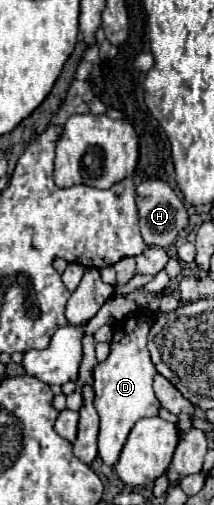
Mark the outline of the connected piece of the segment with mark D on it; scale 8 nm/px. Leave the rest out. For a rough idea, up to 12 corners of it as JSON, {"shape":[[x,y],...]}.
{"shape":[[151,315],[113,325],[93,371],[99,457],[119,461],[131,427],[155,417]]}

